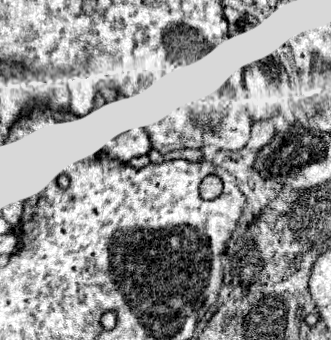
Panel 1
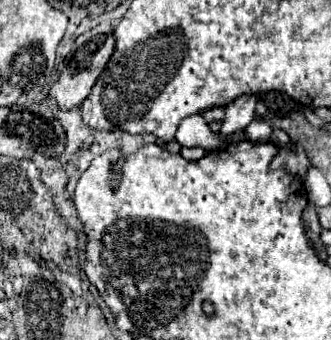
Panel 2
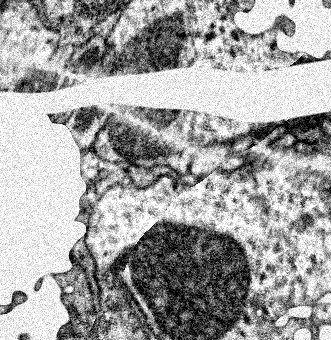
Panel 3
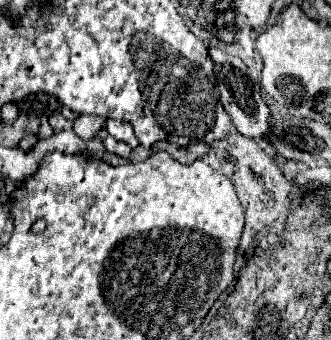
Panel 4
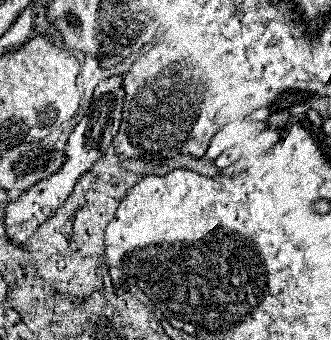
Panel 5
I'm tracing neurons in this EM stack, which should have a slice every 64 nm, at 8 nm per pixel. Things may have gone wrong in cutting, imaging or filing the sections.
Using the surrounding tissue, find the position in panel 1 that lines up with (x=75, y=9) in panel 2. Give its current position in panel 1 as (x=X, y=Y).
(x=270, y=3)

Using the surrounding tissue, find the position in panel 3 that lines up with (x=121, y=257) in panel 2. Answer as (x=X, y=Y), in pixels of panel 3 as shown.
(x=158, y=266)

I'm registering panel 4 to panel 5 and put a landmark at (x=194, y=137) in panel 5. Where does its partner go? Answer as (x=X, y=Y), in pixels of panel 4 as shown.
(x=147, y=124)

